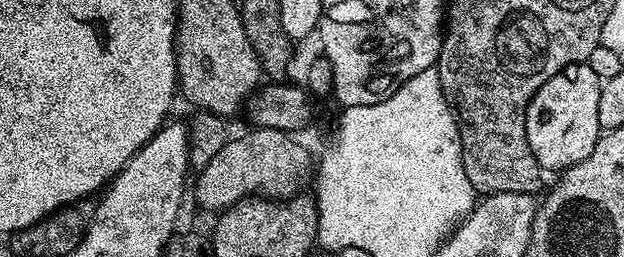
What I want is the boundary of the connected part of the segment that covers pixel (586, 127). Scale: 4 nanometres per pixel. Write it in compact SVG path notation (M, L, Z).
M577 64L558 72L536 90L526 112L526 140L530 140L530 152L534 152L545 171L563 172L594 152L594 144L602 133L598 124L601 81L594 76L594 68Z

